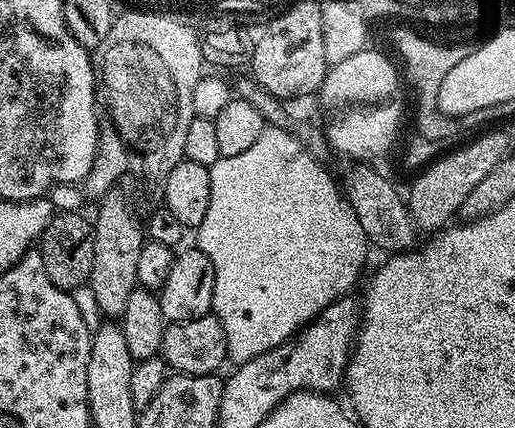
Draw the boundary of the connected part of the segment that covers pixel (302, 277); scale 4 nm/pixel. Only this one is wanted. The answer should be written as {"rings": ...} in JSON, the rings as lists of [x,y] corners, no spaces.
{"rings":[[[268,125],[258,135],[256,142],[242,155],[233,157],[219,157],[211,165],[210,175],[210,204],[206,207],[206,216],[202,223],[194,230],[195,244],[214,263],[214,299],[212,300],[212,313],[222,325],[225,332],[227,360],[232,363],[252,361],[258,355],[278,347],[282,343],[293,340],[305,325],[311,325],[319,317],[321,311],[330,307],[338,298],[345,296],[348,289],[360,277],[360,268],[368,257],[370,246],[366,231],[362,231],[362,223],[358,223],[358,215],[354,215],[352,204],[348,202],[341,188],[332,182],[332,177],[323,169],[321,162],[312,156],[312,152],[303,145],[294,135],[287,131]]]}

